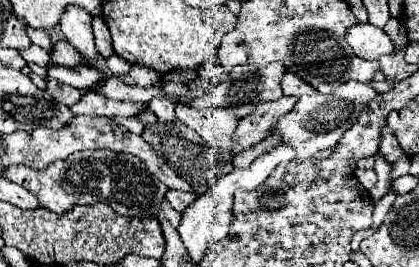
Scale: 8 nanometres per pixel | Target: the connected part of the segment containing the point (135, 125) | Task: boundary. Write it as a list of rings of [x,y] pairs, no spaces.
[[[112,117],[116,123],[120,123],[120,125],[124,125],[128,131],[132,131],[132,133],[144,133],[144,123],[140,123],[138,119],[126,119],[126,117]]]

